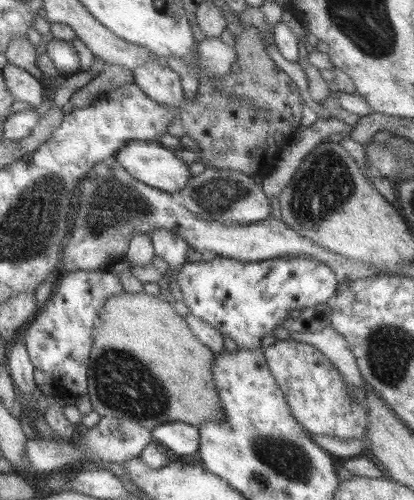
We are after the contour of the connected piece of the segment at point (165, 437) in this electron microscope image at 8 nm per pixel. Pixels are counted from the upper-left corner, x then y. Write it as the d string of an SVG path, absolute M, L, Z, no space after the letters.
M169 422L155 426L153 439L169 450L173 457L186 458L200 448L200 430L192 424Z

